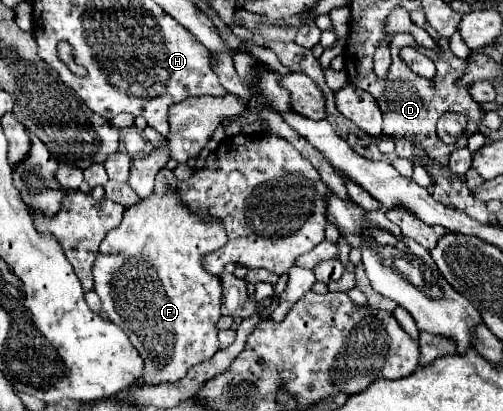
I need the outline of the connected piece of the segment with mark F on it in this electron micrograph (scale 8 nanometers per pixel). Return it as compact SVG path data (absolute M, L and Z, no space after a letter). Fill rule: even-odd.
M176 191L164 195L152 193L124 213L118 229L112 229L100 243L94 261L94 291L102 299L102 311L118 325L144 359L144 373L136 387L160 385L160 381L178 381L190 367L210 359L218 351L216 321L220 319L222 283L216 275L202 269L202 257L226 243L226 231L220 221L202 223L200 217L184 207Z

